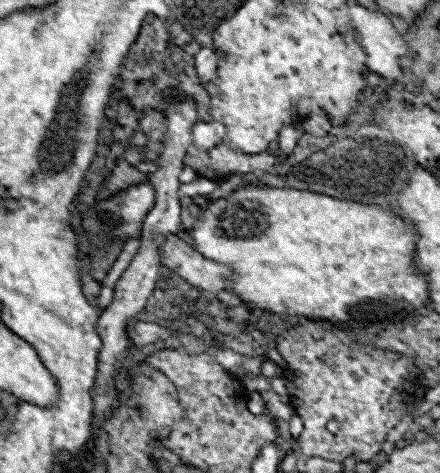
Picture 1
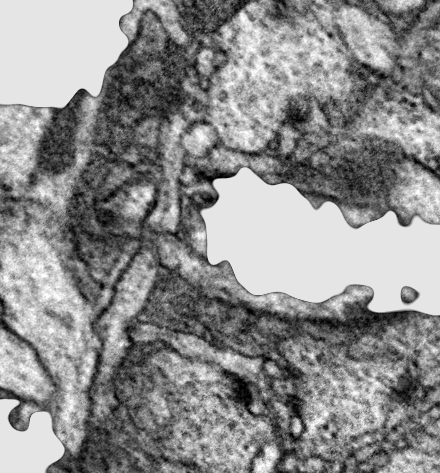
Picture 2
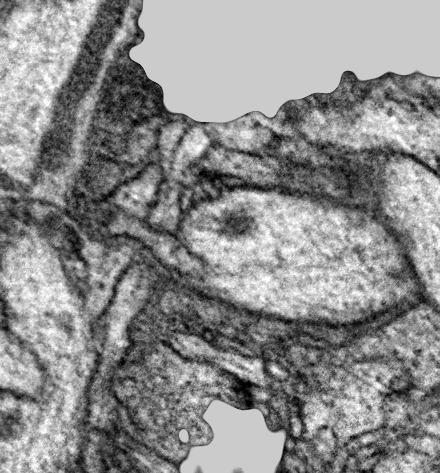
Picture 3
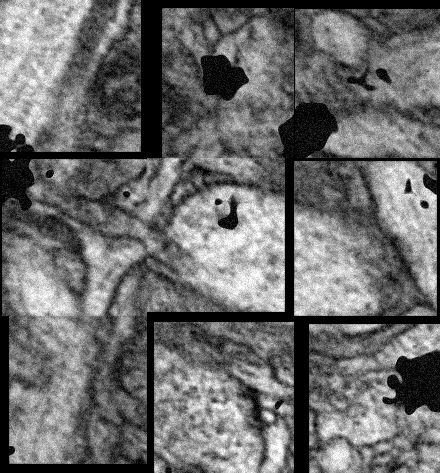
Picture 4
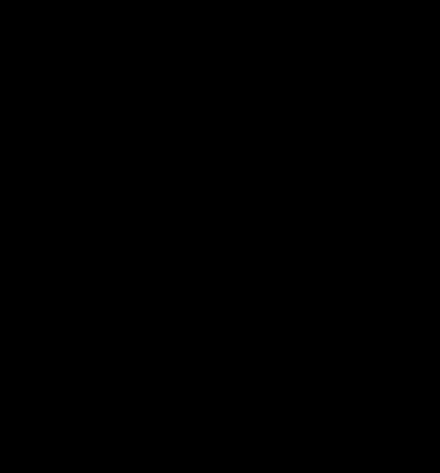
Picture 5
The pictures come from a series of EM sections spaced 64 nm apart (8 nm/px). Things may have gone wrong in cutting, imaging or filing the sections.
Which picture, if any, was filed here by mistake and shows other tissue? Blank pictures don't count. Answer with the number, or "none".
none

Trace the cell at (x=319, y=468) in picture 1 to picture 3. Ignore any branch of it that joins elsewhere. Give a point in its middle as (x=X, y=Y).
(x=292, y=464)

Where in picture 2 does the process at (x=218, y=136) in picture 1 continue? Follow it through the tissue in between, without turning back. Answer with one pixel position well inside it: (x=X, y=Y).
(x=198, y=141)

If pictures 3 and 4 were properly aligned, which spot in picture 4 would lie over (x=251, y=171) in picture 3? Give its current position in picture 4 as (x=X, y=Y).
(x=242, y=167)

